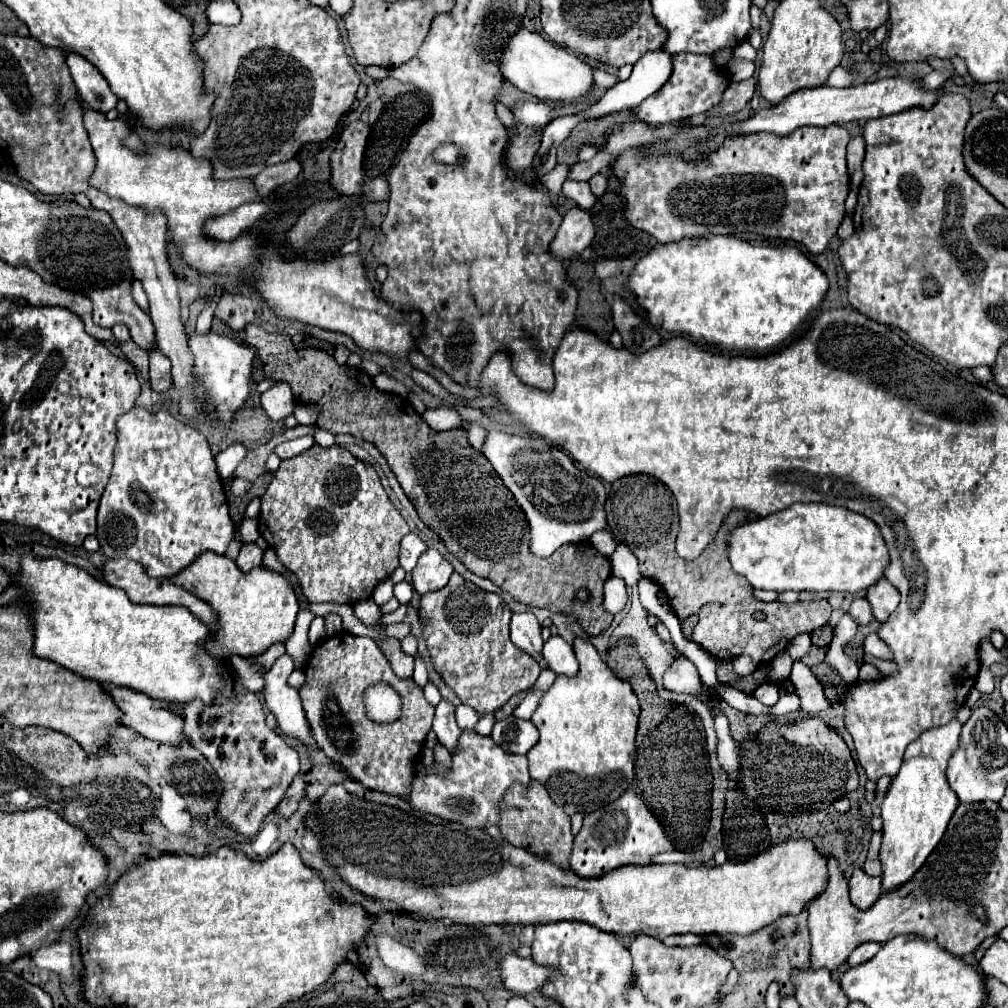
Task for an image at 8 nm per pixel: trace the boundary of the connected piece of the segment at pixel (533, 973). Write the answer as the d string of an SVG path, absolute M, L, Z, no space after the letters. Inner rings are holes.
M514 952L506 954L500 962L500 978L502 986L508 992L516 994L528 994L534 990L540 990L540 986L548 978L548 968L538 966L532 958L520 958Z

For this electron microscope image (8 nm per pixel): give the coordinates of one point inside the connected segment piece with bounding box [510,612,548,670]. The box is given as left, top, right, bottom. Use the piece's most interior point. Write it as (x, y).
(525, 631)

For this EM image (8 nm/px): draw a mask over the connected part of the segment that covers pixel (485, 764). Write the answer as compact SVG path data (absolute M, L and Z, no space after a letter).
M464 730L458 742L458 752L452 754L452 770L442 776L430 772L424 782L412 784L412 794L406 798L416 810L436 814L444 820L454 820L464 826L484 828L486 822L498 824L498 804L512 784L528 784L526 756L506 754L492 738L482 738L472 730Z

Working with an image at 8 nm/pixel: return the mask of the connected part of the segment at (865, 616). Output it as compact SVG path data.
M854 598L854 602L850 604L848 614L850 614L850 616L856 620L856 624L860 624L860 626L868 624L868 622L874 618L874 616L872 616L872 610L870 610L870 604L868 604L866 598Z

